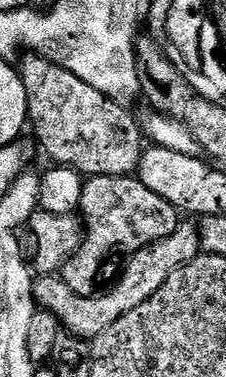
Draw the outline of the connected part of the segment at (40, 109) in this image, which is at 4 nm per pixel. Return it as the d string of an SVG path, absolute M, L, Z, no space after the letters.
M28 52L23 66L17 72L23 78L27 96L27 116L29 129L35 132L41 148L55 165L64 165L67 169L76 169L84 178L89 177L130 177L138 170L139 161L143 158L145 134L137 117L130 113L126 104L119 104L101 94L94 87L89 87L82 79L62 70L45 58Z

